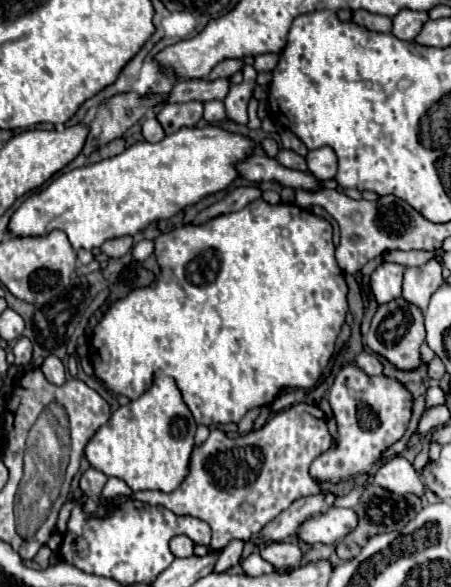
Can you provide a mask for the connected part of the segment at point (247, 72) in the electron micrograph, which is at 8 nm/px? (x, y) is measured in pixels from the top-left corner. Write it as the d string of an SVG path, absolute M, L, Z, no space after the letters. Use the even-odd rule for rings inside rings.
M245 65L242 70L242 84L236 84L230 88L226 100L224 100L224 106L226 106L226 114L232 122L238 122L238 124L246 124L248 122L248 114L246 114L246 108L248 108L248 100L252 98L252 92L254 92L254 86L256 86L257 71L252 65Z

